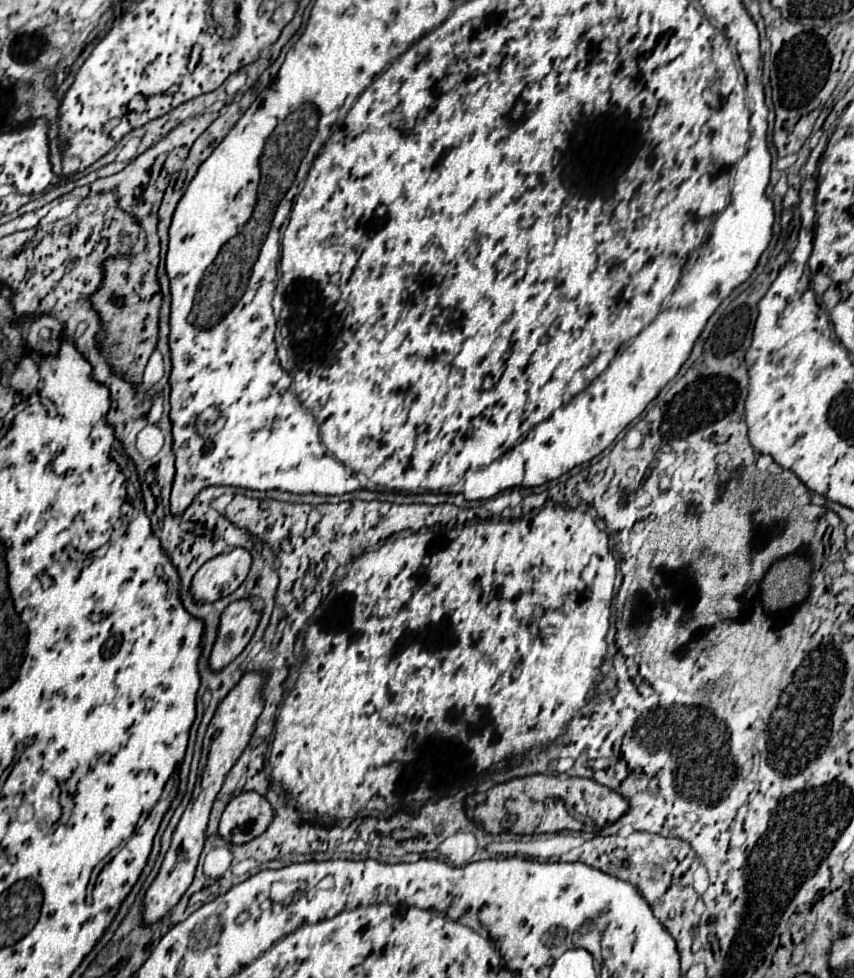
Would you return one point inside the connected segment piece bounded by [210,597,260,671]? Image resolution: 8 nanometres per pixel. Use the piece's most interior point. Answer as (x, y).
(239, 621)

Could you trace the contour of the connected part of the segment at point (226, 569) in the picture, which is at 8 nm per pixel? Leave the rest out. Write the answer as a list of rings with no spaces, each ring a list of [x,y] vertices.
[[[244,547],[224,551],[206,561],[192,579],[194,599],[218,601],[240,587],[252,565],[252,555]]]

